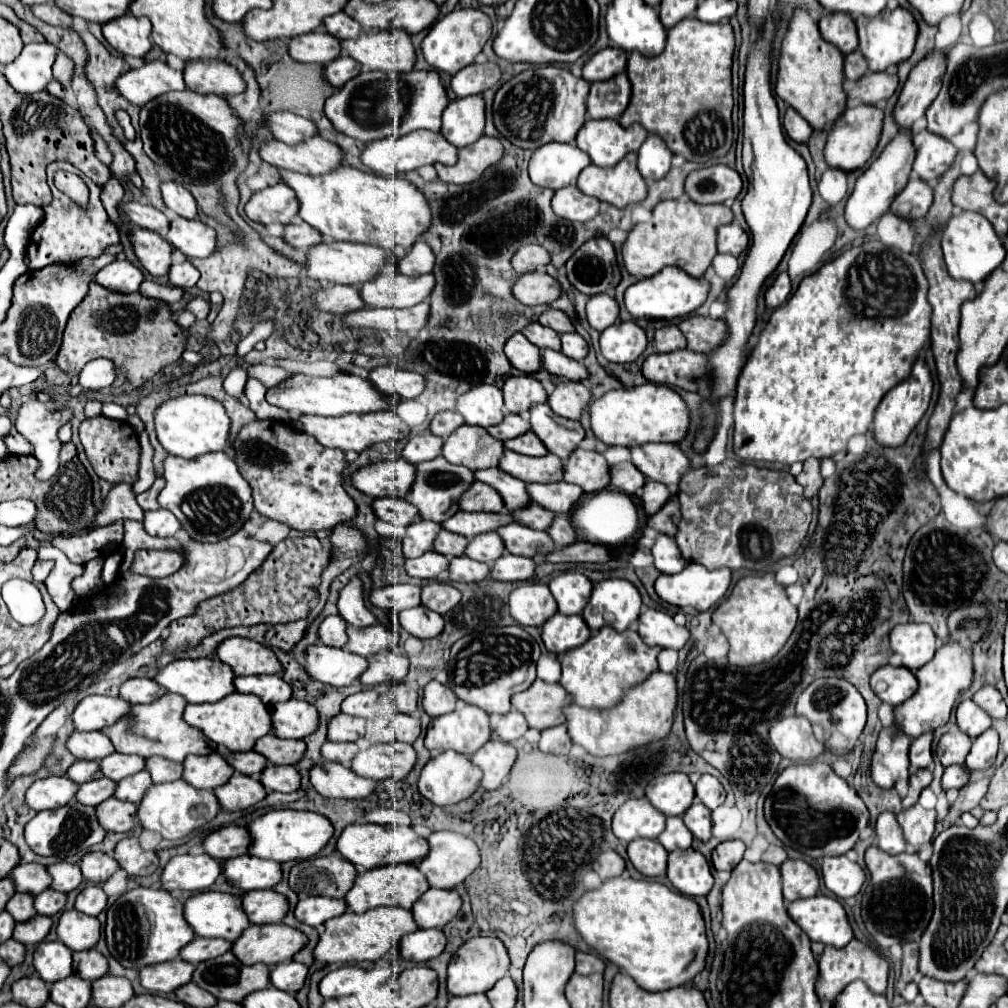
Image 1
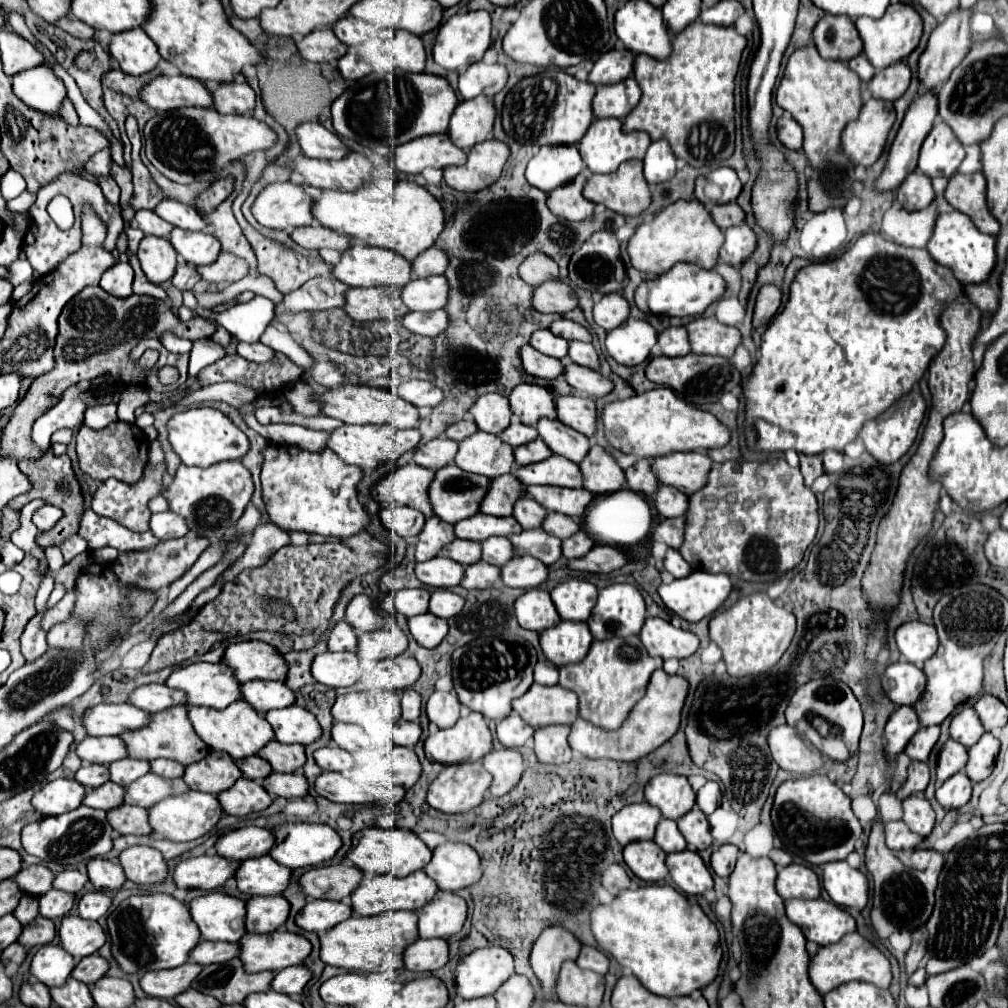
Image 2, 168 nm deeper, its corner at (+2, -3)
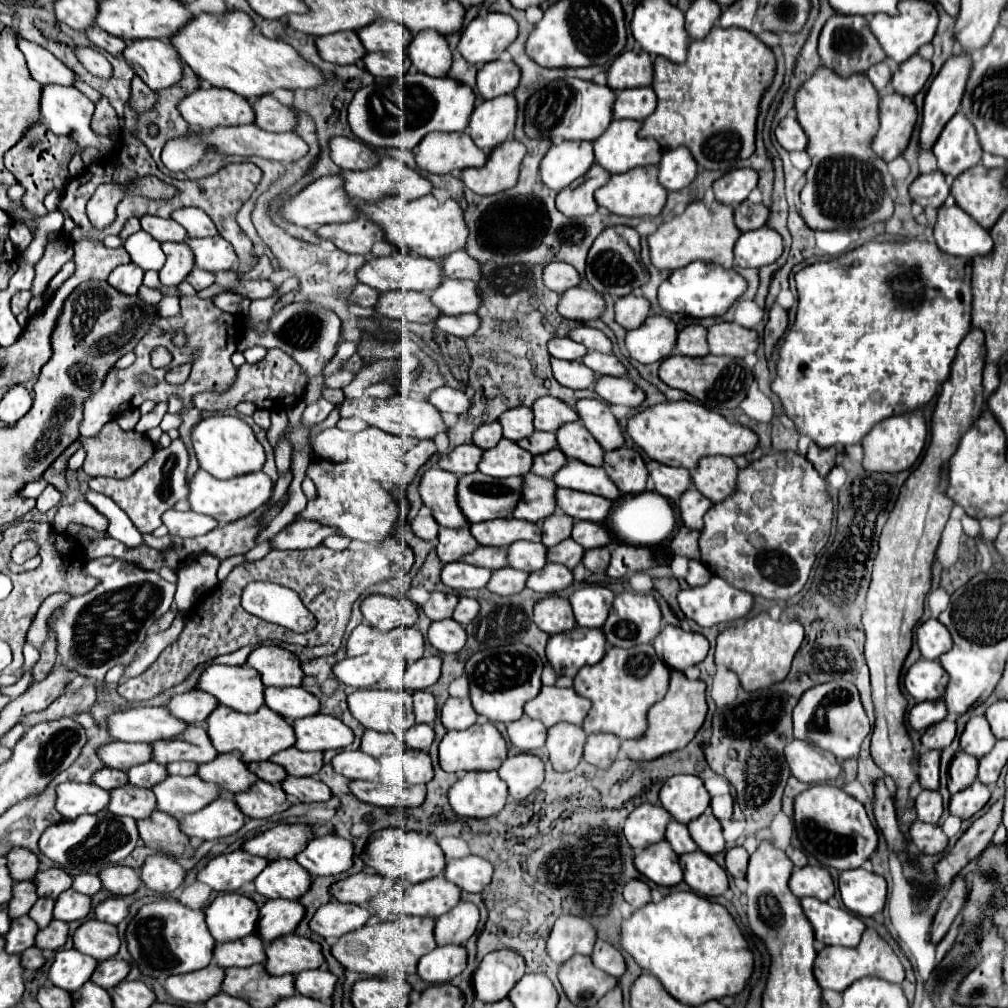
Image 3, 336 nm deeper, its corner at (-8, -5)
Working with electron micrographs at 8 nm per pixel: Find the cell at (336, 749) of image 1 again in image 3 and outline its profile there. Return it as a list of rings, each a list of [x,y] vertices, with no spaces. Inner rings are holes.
[[[341,750],[337,756],[333,756],[331,766],[337,774],[341,774],[349,780],[371,780],[377,776],[375,758],[371,758],[359,750],[357,752]]]

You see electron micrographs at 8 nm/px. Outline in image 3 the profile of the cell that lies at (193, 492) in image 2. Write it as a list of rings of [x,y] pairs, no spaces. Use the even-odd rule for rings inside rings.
[[[199,468],[189,482],[189,506],[193,512],[207,514],[207,516],[215,518],[221,526],[225,526],[229,522],[249,516],[253,510],[263,506],[271,498],[271,488],[273,488],[271,478],[261,470],[243,474],[237,478],[229,478],[229,480],[219,480]]]

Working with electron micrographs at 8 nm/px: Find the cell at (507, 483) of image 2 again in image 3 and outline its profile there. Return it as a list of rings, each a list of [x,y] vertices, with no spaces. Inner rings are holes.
[[[525,474],[521,500],[513,510],[513,518],[521,518],[527,522],[539,522],[555,512],[555,482],[551,478]]]

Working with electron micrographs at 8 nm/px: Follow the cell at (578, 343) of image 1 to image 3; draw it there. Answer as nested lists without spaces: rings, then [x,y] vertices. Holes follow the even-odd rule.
[[[587,352],[581,362],[591,368],[597,374],[609,374],[609,376],[625,376],[623,364],[613,356],[613,354],[603,354],[603,352]]]

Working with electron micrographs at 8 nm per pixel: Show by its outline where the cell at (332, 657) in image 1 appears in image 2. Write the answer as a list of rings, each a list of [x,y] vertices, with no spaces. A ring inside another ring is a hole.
[[[325,652],[315,656],[311,666],[313,678],[325,686],[331,688],[343,688],[353,686],[361,672],[359,672],[359,660],[353,652]]]

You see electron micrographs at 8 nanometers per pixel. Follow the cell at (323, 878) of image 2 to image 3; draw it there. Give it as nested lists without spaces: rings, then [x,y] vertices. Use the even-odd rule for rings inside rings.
[[[357,872],[351,874],[331,886],[331,896],[337,902],[351,902],[351,904],[365,904],[381,890],[383,878],[379,874]]]

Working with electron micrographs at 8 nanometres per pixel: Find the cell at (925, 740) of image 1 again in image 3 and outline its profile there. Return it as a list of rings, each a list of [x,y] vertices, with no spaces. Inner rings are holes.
[[[941,720],[937,726],[931,726],[921,736],[921,744],[929,750],[943,750],[947,748],[955,738],[955,722],[953,720]]]

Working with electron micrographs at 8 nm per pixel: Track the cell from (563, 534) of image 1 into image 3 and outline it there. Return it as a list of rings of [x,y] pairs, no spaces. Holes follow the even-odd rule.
[[[609,546],[585,550],[585,554],[583,554],[583,566],[589,568],[591,572],[601,572],[609,564],[609,554],[611,554]]]

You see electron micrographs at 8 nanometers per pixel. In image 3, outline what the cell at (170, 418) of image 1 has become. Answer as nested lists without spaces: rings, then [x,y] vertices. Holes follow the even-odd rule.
[[[217,414],[217,416],[203,418],[201,422],[193,426],[191,440],[193,440],[199,466],[217,478],[233,478],[233,476],[249,474],[249,472],[257,472],[265,464],[263,446],[255,438],[249,424],[237,416]]]

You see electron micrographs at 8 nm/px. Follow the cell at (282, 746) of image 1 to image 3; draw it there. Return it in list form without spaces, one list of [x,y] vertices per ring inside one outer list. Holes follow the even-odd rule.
[[[291,746],[273,754],[269,760],[283,766],[289,776],[315,776],[323,764],[321,758],[321,752],[301,752]]]

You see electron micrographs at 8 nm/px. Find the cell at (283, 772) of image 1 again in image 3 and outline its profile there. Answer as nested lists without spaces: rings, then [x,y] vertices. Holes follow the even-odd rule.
[[[287,776],[281,782],[281,788],[285,790],[285,794],[295,796],[299,802],[325,802],[331,798],[331,790],[315,776],[309,778],[295,778],[295,776]]]

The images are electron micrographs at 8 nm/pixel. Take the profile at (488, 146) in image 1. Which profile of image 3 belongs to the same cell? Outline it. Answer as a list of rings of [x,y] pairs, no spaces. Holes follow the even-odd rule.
[[[505,140],[489,154],[485,166],[465,168],[461,172],[461,182],[481,196],[499,194],[501,190],[513,188],[517,184],[523,156],[525,146],[521,142]]]

